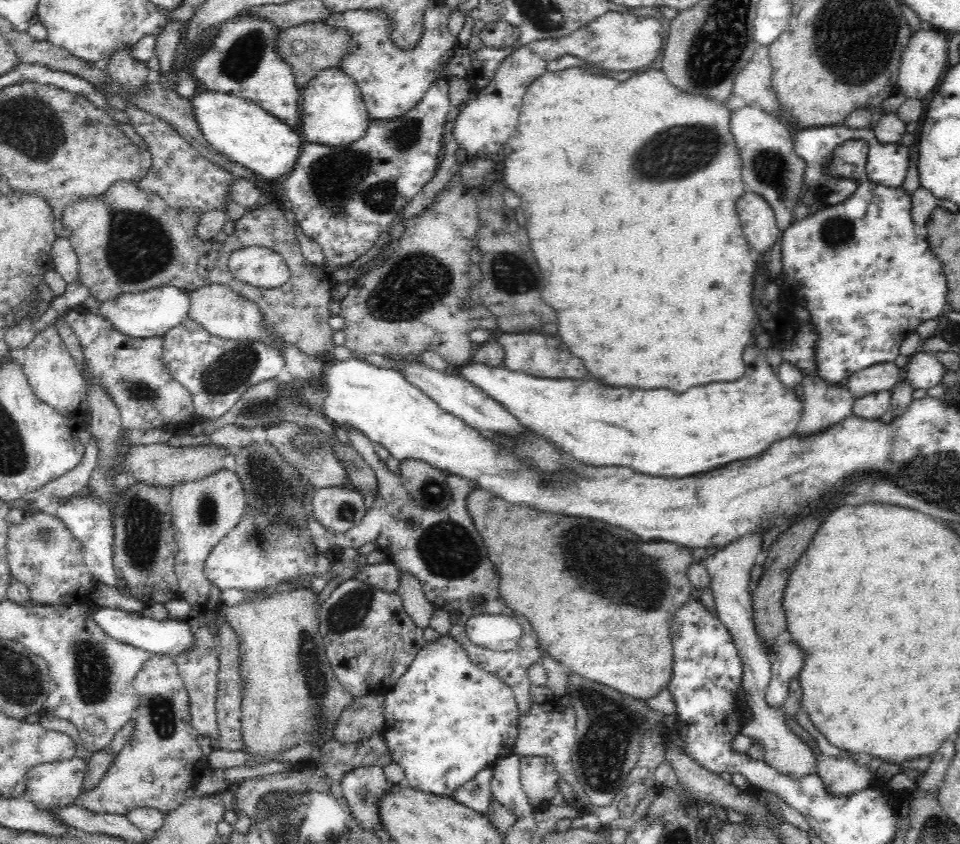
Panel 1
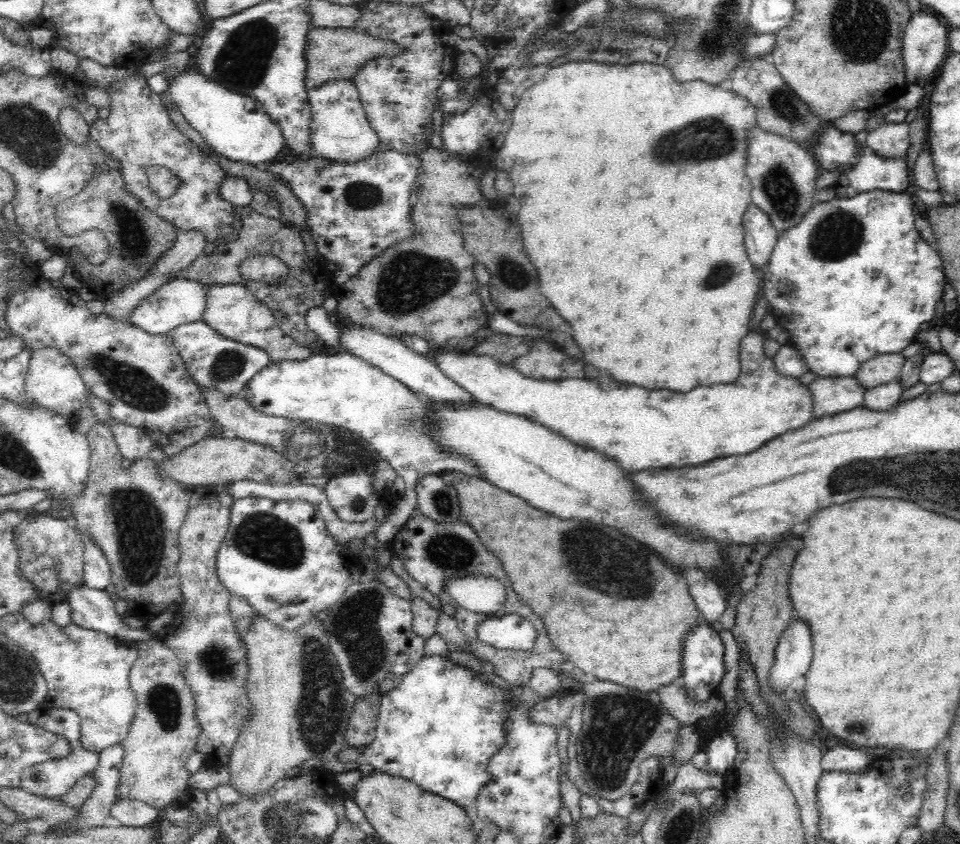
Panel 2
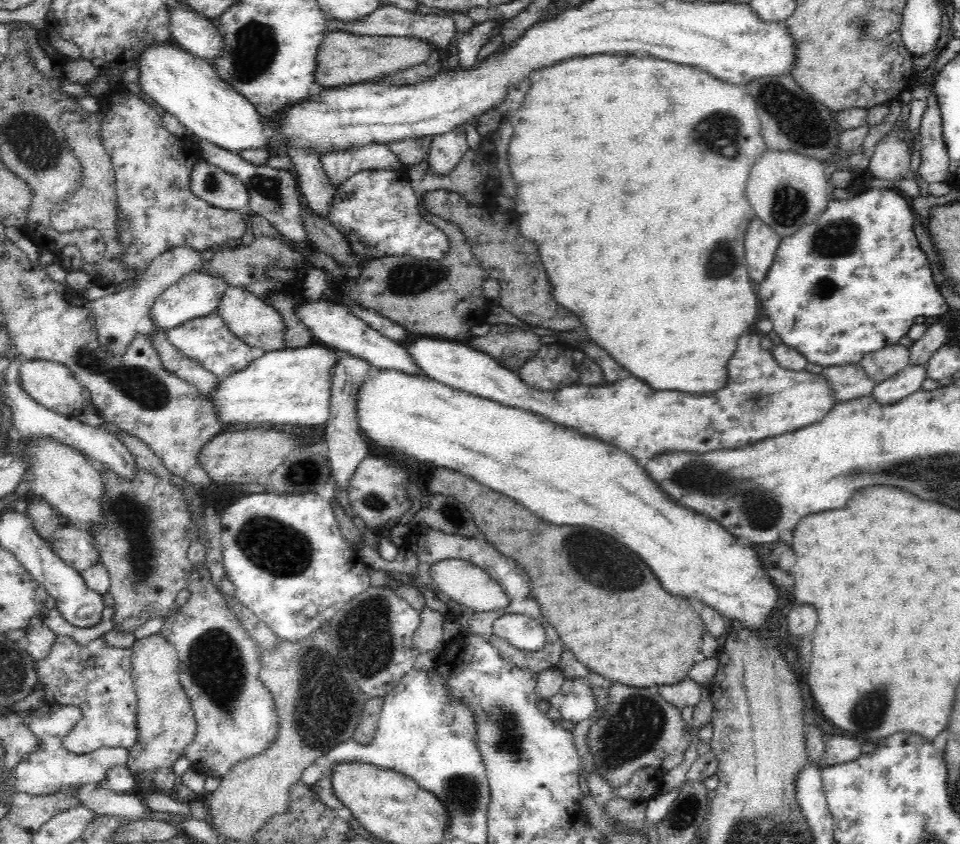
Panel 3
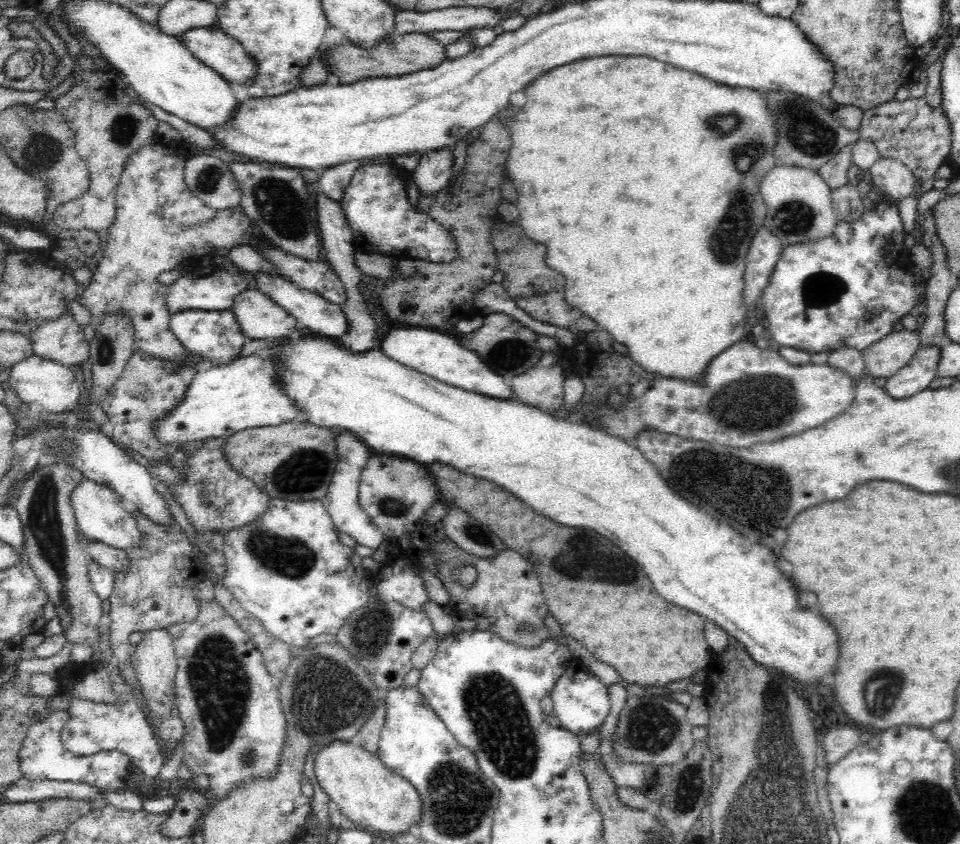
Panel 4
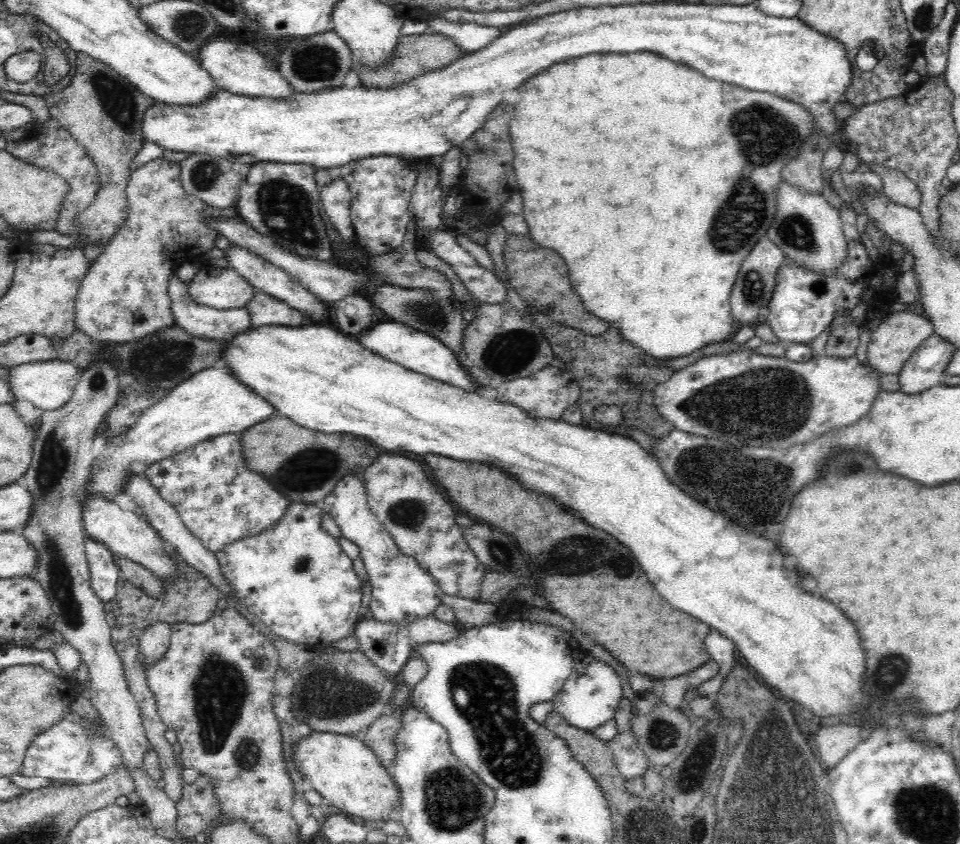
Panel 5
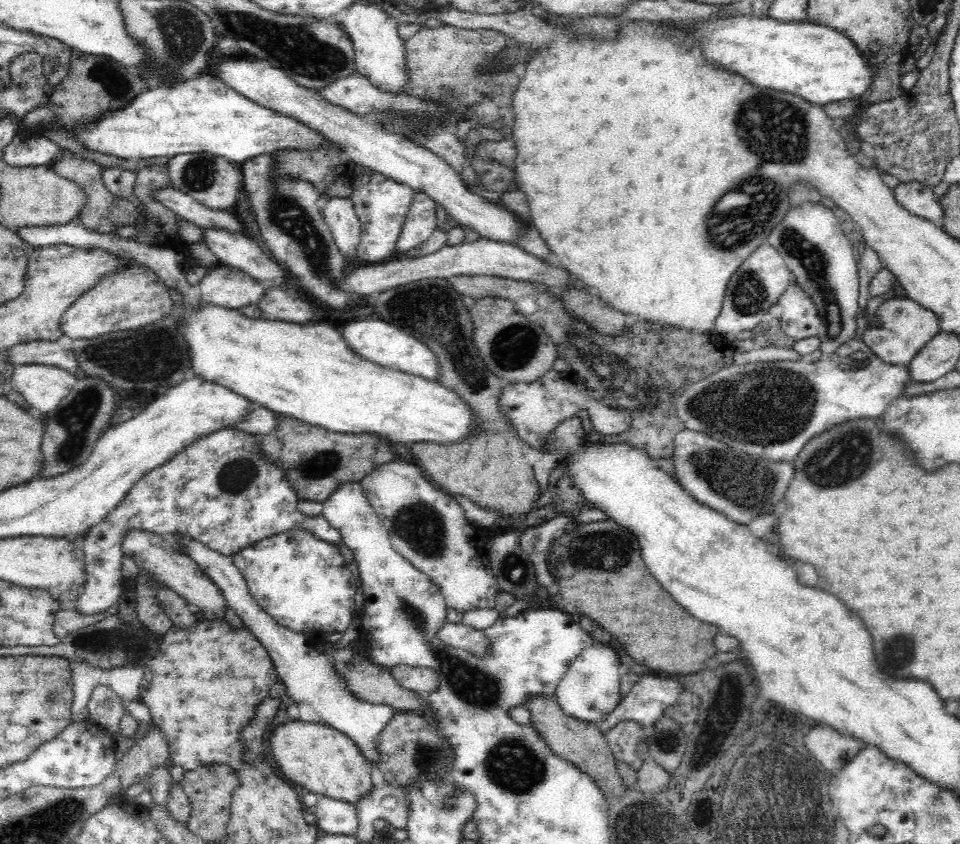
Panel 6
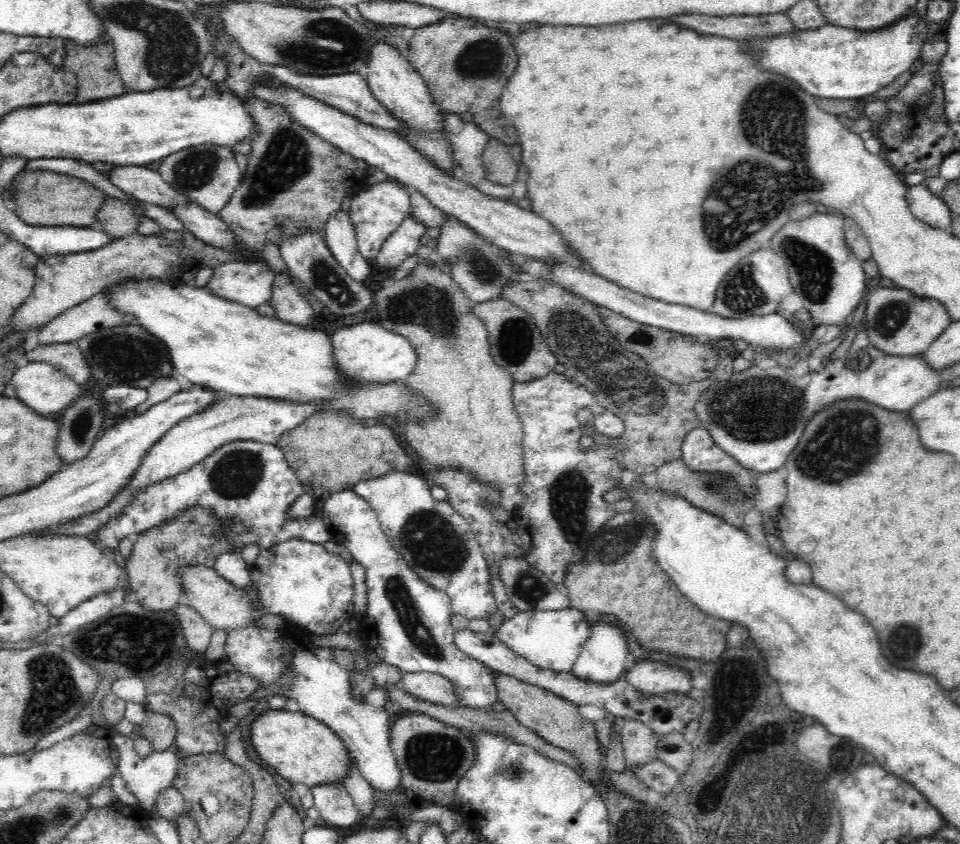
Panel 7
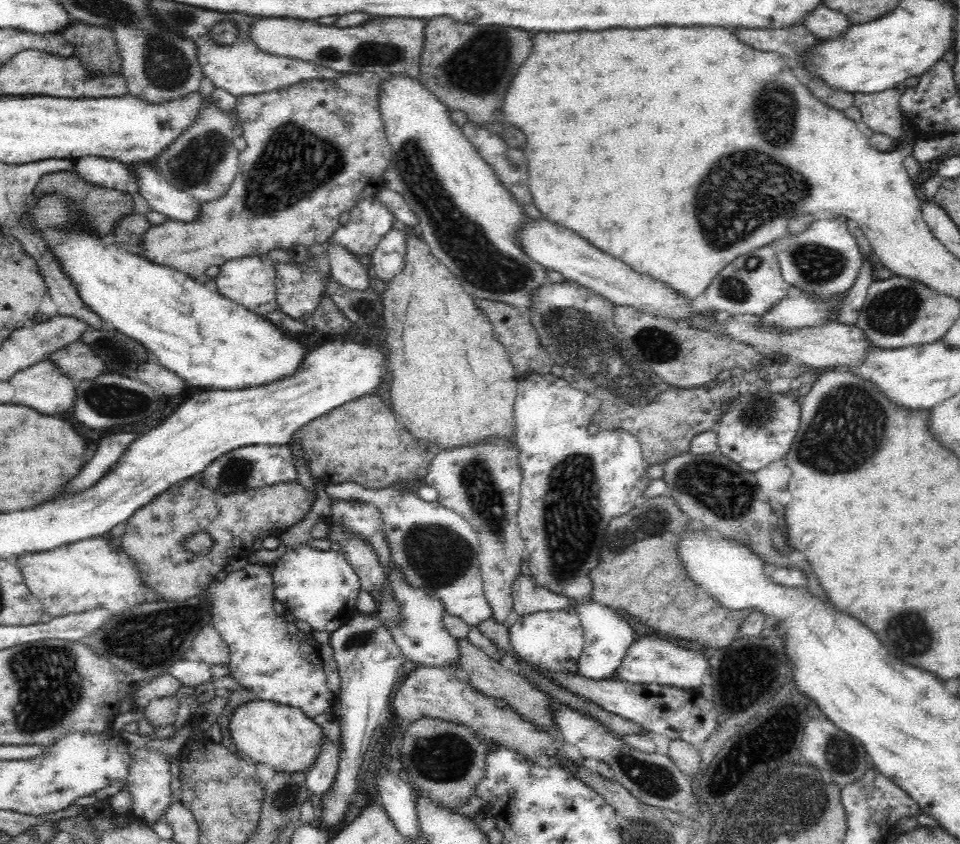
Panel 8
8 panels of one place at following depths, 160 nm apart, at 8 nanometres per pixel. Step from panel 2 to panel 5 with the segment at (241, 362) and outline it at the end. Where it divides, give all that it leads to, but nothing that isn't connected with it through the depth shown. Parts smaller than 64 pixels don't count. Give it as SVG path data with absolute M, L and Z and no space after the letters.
M176 268L168 276L168 292L171 299L172 313L175 324L180 326L197 339L211 339L216 341L228 341L239 333L248 331L251 327L250 313L245 307L232 308L222 311L221 309L206 307L194 303L194 300L187 292L187 282L182 281L176 273Z

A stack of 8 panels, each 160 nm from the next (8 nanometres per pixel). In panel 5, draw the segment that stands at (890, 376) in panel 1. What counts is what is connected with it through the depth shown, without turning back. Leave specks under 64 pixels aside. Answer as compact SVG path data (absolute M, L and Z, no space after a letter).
M909 310L902 313L888 311L878 323L876 330L872 332L867 344L867 360L870 367L882 375L899 373L923 340L934 334L934 325L926 314L914 314Z

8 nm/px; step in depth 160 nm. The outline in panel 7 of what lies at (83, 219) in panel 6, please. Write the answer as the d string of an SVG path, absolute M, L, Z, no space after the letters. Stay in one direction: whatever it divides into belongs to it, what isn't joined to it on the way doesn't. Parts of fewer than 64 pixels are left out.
M107 196L99 208L96 222L110 238L122 239L137 232L140 220L142 215L136 214L128 203Z

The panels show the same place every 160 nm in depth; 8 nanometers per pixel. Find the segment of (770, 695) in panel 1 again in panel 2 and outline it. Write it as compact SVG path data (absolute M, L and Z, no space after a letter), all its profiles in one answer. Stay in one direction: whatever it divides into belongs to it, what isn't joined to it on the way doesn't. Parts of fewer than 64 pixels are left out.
M792 616L780 635L775 659L770 669L770 684L777 692L785 692L792 680L806 674L813 658L813 642L808 624Z

